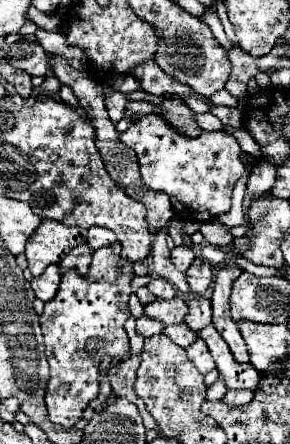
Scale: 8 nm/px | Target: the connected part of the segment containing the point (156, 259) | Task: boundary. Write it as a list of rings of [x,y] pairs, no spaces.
[[[159,230],[157,236],[155,236],[155,242],[153,242],[153,270],[155,270],[157,276],[169,280],[169,282],[171,282],[173,286],[177,286],[183,294],[187,294],[187,292],[191,292],[191,288],[189,288],[189,284],[187,284],[187,280],[185,280],[185,274],[179,272],[179,270],[173,266],[173,262],[171,262],[171,258],[169,258],[171,250],[169,250],[165,238],[167,238],[167,230]]]

